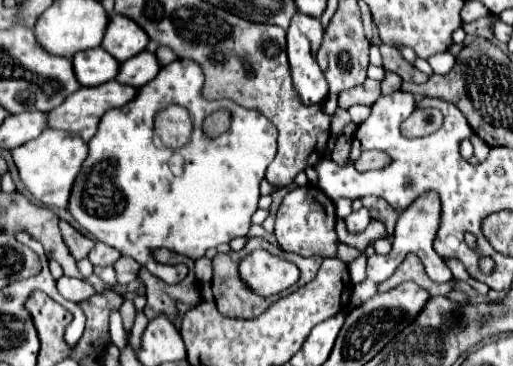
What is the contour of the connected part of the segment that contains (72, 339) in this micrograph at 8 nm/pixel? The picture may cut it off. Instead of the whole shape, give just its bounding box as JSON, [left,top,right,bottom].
[64,301,86,347]

